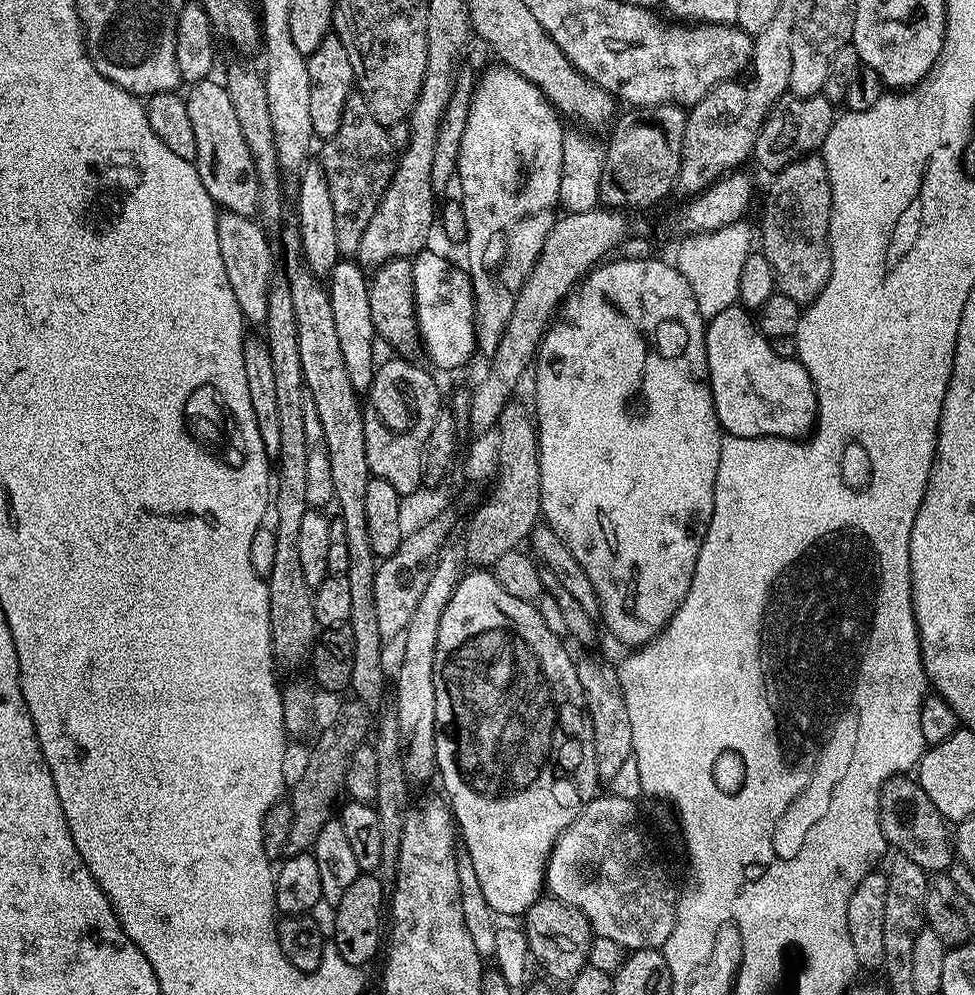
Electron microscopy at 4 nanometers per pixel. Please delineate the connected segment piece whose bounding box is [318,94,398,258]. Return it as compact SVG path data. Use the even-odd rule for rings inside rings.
M359 94L352 95L348 100L338 134L323 141L322 148L324 154L318 160L324 167L326 182L330 185L330 199L334 201L338 250L341 257L352 258L362 242L362 234L366 234L366 226L370 226L370 218L374 218L374 210L378 210L380 200L396 172L398 149L390 142L388 128L377 122L364 97Z

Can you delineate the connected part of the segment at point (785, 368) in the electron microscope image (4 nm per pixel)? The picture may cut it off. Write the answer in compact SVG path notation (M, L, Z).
M743 306L727 308L726 310L722 310L722 314L714 314L714 318L707 321L704 330L704 345L706 346L706 358L708 359L708 385L712 388L714 410L716 411L718 422L720 423L721 429L729 436L741 436L742 438L750 438L751 440L756 440L760 436L777 436L783 440L799 441L811 433L818 419L816 391L812 385L810 374L800 365L799 360L795 358L778 358L778 354L774 354L768 337L761 334L759 327L754 323L753 317L751 320L748 316L751 316L749 309Z

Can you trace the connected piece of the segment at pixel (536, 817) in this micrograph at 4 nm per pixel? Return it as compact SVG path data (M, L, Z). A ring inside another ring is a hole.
M465 571L457 582L438 628L437 653L434 654L433 666L434 697L437 699L436 766L438 780L444 783L443 791L451 807L463 851L468 853L470 862L474 862L474 874L478 874L478 882L482 882L482 895L486 902L490 902L490 910L500 918L519 917L530 906L534 906L545 891L544 870L548 867L548 856L556 845L556 839L583 814L584 807L598 795L594 730L582 694L582 682L578 682L576 660L564 649L565 641L555 636L546 622L542 622L539 607L506 594L506 590L502 590L502 586L498 586L492 577L491 571L472 571L476 572Z

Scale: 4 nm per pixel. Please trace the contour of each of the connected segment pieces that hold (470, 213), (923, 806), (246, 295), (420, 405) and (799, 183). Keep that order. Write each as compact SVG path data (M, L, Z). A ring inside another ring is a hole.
M496 68L487 74L486 80L481 79L475 85L456 170L458 184L460 182L459 195L466 210L466 271L472 277L476 347L485 354L495 352L508 333L516 304L520 301L520 291L536 265L536 259L546 242L546 234L558 218L558 209L562 204L562 142L566 131L565 125L560 125L560 113L534 82L522 78L522 74L512 68Z
M907 775L891 776L880 791L880 829L885 841L896 847L899 855L913 859L922 866L924 871L933 873L947 873L954 861L954 840L950 835L949 821L926 798L926 790L915 779Z
M221 211L216 221L218 250L222 250L222 266L226 266L226 278L230 278L234 298L238 298L238 306L249 325L263 325L270 310L272 278L278 268L277 261L276 264L272 261L272 246L268 242L267 234L263 232L265 229L253 217L233 212Z
M392 358L377 367L366 393L364 429L366 462L373 477L390 482L402 498L421 491L424 483L424 447L442 411L440 388L427 367L419 368L408 358Z
M820 154L803 156L775 173L771 180L760 228L758 224L758 244L774 270L777 289L794 303L807 306L818 298L832 269L828 245L832 199L824 157Z

